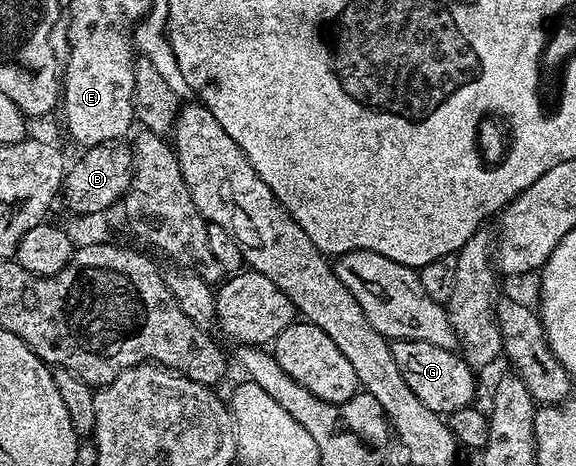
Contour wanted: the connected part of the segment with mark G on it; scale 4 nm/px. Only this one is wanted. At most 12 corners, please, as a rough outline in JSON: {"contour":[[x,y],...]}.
{"contour":[[392,341],[395,366],[427,410],[452,414],[478,395],[454,349]]}

